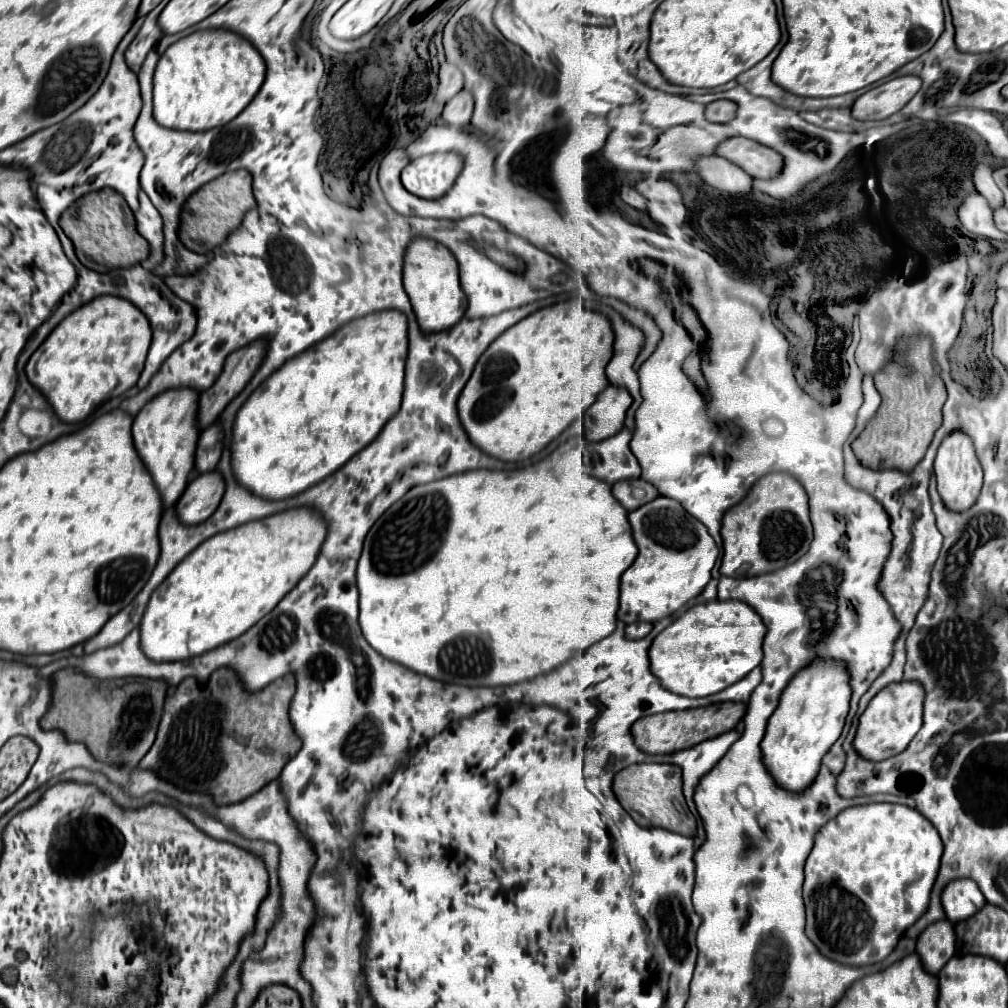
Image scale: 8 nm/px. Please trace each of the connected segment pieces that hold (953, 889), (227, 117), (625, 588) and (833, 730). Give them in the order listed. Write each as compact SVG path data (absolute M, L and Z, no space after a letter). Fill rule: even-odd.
M969 879L949 883L949 887L945 887L941 899L943 899L945 915L951 923L959 923L961 919L969 919L977 911L981 911L981 907L987 905L977 883L973 883Z
M227 29L197 31L161 55L153 79L153 117L161 127L179 131L223 127L251 103L263 81L265 61L247 39Z
M657 497L631 511L629 523L639 555L621 579L621 607L617 617L627 625L637 621L653 623L673 615L705 589L719 549L707 527L689 515L679 501L669 497Z
M819 659L807 669L799 671L797 677L787 685L781 695L777 711L767 723L767 733L761 741L763 763L775 783L791 793L807 791L821 767L823 757L831 745L839 739L849 711L849 677L841 663Z

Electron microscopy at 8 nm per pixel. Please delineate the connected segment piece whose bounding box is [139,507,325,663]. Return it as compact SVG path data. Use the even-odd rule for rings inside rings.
M309 507L283 511L281 515L245 523L245 527L235 527L233 531L223 531L221 535L207 539L171 571L161 587L153 591L139 623L141 651L153 663L175 663L199 657L213 651L213 647L237 639L263 619L299 583L317 559L323 539L325 523L321 523L321 517L315 511L309 511Z

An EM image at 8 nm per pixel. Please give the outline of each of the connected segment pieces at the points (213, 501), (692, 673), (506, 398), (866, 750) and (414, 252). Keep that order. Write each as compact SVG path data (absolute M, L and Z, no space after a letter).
M211 471L209 475L199 475L195 481L187 485L185 493L175 505L179 521L183 525L203 523L217 509L223 493L225 493L225 483L217 471Z
M709 601L695 605L687 609L679 619L675 619L665 631L661 631L651 649L649 649L649 661L651 661L651 673L659 677L661 685L681 697L707 697L715 695L729 685L741 681L749 671L753 671L761 659L763 659L763 637L765 637L765 625L761 617L745 603L741 601Z
M567 301L567 303L557 303L557 305L551 305L551 307L545 307L545 309L539 309L535 311L533 315L525 317L521 323L509 327L509 331L505 335L499 335L497 341L493 345L489 345L489 349L479 357L477 365L475 365L475 371L471 375L471 379L467 381L465 389L461 391L461 397L457 401L457 409L459 409L459 419L461 419L461 425L463 429L467 431L471 443L475 447L479 447L481 451L485 451L487 455L495 457L495 459L501 459L501 461L511 461L511 463L517 463L517 461L525 461L533 455L537 455L541 449L545 449L551 441L555 441L571 423L575 423L589 405L595 403L597 395L609 385L607 377L605 377L605 365L609 363L611 355L613 355L613 329L611 329L611 323L607 321L607 317L603 317L601 313L593 313L593 311L587 311L583 309L581 303L577 301Z
M919 681L889 683L869 701L865 713L859 717L859 727L857 727L853 747L865 759L871 759L871 761L881 761L891 755L897 755L909 745L909 741L921 729L923 701L925 701L925 689Z
M413 239L405 253L403 285L423 333L429 335L447 331L465 317L467 297L459 285L457 261L449 255L447 247L441 247L439 243L433 243L429 239Z

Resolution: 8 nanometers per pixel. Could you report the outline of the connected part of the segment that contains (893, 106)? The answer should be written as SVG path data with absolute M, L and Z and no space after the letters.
M913 75L895 77L875 89L863 93L851 107L851 115L861 121L881 121L901 111L909 99L919 91L921 81Z

